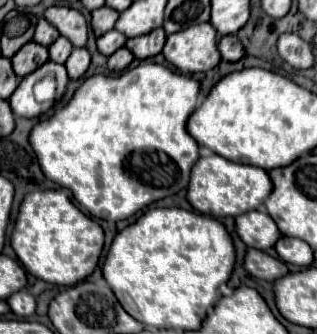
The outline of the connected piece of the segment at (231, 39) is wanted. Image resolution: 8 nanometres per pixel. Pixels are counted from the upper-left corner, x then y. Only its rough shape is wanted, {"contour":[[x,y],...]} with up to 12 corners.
{"contour":[[226,35],[218,43],[224,61],[240,61],[244,47],[236,35]]}

